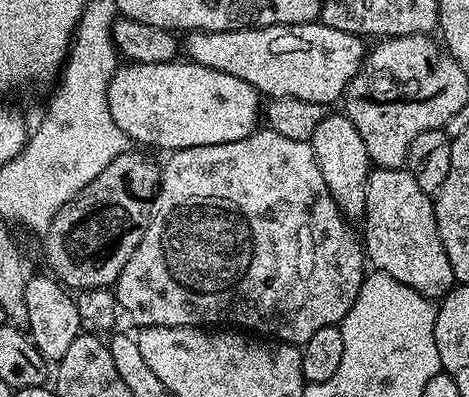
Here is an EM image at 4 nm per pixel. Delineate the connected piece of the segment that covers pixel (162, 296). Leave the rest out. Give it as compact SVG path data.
M256 130L250 136L240 138L236 142L180 148L171 151L167 156L170 157L167 158L166 164L164 160L161 165L162 183L158 185L158 194L154 197L154 211L151 212L150 221L144 230L144 238L140 238L140 246L132 250L132 258L128 258L124 270L118 276L117 307L123 313L126 311L142 328L233 326L238 330L249 330L262 338L273 338L275 341L295 346L306 344L308 338L312 338L316 330L324 330L324 326L341 325L352 302L356 302L362 285L364 244L359 233L357 236L350 229L353 227L336 206L324 182L324 174L320 174L316 154L309 142L284 138L284 134L276 134L269 130Z

